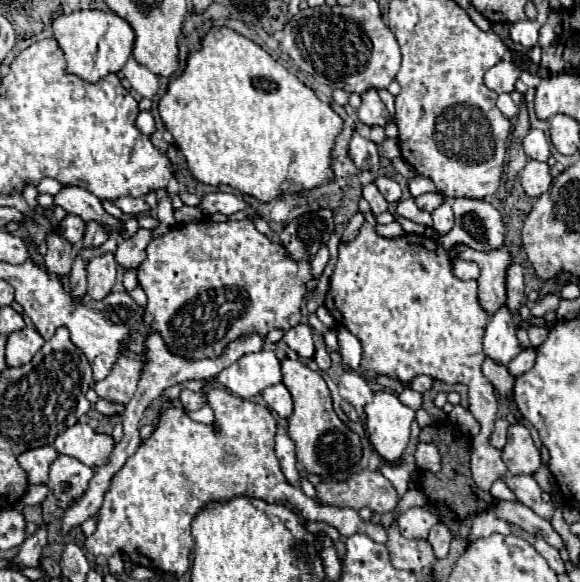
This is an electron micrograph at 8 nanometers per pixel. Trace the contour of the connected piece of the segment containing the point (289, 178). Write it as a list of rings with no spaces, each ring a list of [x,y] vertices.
[[[211,27],[203,37],[201,37],[201,47],[197,51],[191,51],[187,55],[187,65],[185,71],[173,79],[167,87],[167,93],[161,97],[159,101],[159,115],[165,123],[165,129],[173,135],[175,145],[181,149],[181,153],[187,159],[189,171],[195,175],[195,179],[209,183],[209,185],[229,185],[235,187],[241,193],[247,193],[259,201],[271,201],[277,195],[285,195],[285,193],[293,193],[293,191],[305,191],[305,189],[313,189],[325,181],[329,181],[333,177],[329,165],[331,165],[331,147],[335,143],[335,137],[339,135],[343,121],[341,117],[329,107],[329,103],[321,101],[307,85],[303,85],[293,73],[289,73],[281,63],[277,63],[269,53],[265,53],[257,43],[253,43],[251,39],[235,33],[229,27]]]

